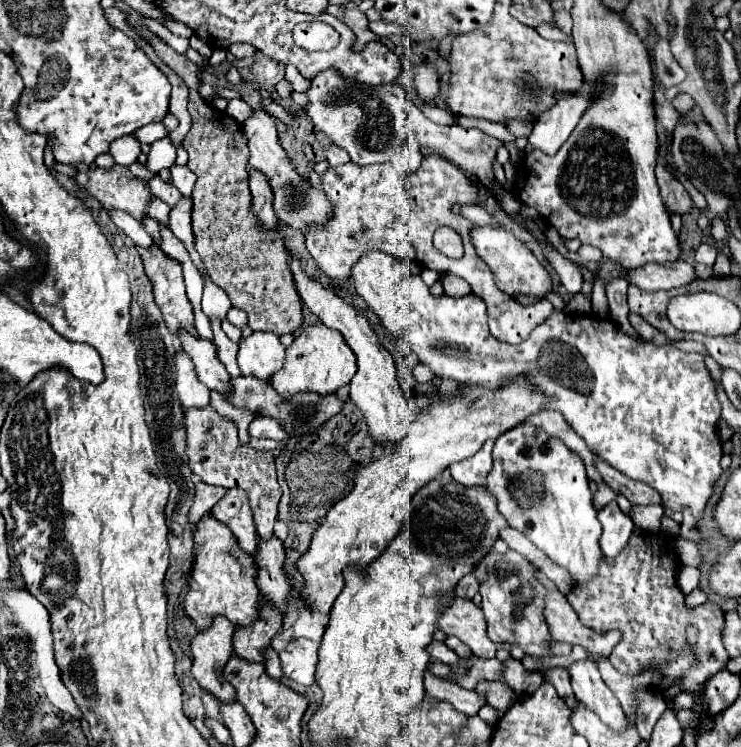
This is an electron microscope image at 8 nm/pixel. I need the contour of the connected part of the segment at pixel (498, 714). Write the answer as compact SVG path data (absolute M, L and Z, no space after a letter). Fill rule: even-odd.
M483 707L483 709L479 711L479 717L481 717L485 723L495 725L495 723L503 717L503 711L495 711L493 707Z

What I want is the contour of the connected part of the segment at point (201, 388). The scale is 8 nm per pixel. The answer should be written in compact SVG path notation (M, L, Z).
M177 353L175 355L175 367L177 367L175 389L177 389L181 405L185 409L207 407L211 391L205 383L199 383L199 377L195 375L195 367L191 363L191 357L187 353Z

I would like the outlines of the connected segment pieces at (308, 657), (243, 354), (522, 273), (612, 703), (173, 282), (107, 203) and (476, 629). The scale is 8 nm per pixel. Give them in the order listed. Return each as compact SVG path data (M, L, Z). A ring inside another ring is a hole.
M295 639L287 645L287 651L279 653L285 677L305 685L315 687L315 667L317 667L317 643L309 639Z
M253 331L249 337L241 337L237 363L243 375L253 375L257 379L269 381L279 367L283 367L285 347L275 333Z
M475 227L473 229L473 245L477 249L477 255L491 267L491 273L495 275L495 285L511 295L511 297L545 297L551 291L551 277L547 269L535 259L535 255L527 249L527 245L517 239L511 231L505 229L493 229L493 227Z
M591 661L573 663L569 671L579 703L583 703L589 711L595 711L595 715L599 715L599 719L603 719L603 723L607 723L607 727L613 731L625 731L627 715L621 711L619 699L615 699L615 695L603 683L597 665Z
M153 245L151 249L139 247L139 253L143 259L145 273L153 283L155 301L163 311L169 331L175 335L175 331L183 327L183 331L199 337L193 321L193 309L185 295L185 283L183 283L179 261L161 253L157 245Z
M115 165L113 169L89 169L75 175L77 183L85 187L109 211L125 211L139 223L147 217L147 205L153 199L147 183L131 175L127 167Z
M455 597L453 603L447 609L443 609L437 627L447 635L455 635L463 643L467 643L473 655L483 659L496 657L497 647L487 637L485 615L481 607L475 605L471 599Z

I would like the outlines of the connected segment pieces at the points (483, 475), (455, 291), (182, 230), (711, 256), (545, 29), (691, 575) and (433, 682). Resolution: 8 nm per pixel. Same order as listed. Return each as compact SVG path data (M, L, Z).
M485 441L485 445L477 451L477 455L465 459L465 461L459 461L459 463L453 463L449 469L451 469L451 475L457 483L465 485L465 487L473 487L473 485L483 485L483 479L487 479L487 473L491 471L491 447L493 447L493 441Z
M443 275L441 283L445 287L445 293L451 295L451 297L461 297L461 295L469 295L471 293L469 285L463 279L459 279L457 275Z
M183 197L183 199L171 209L169 221L171 221L171 231L173 231L173 235L179 237L179 239L185 243L185 247L187 247L187 251L191 253L191 259L195 261L197 269L199 269L201 273L205 273L205 269L203 269L203 265L201 265L201 259L199 259L199 253L195 251L195 245L193 245L193 231L191 231L191 199Z
M701 243L699 245L699 249L695 251L695 261L697 263L705 263L705 265L713 265L715 263L715 257L717 257L717 247L713 247L713 245L709 245L709 243Z
M549 23L539 25L537 31L539 31L539 35L545 37L545 39L553 39L553 41L569 41L569 37L567 37L565 33L561 33L557 27L553 27L553 25L549 25Z
M681 565L677 574L677 584L687 595L698 587L700 578L701 575L697 568Z
M429 671L424 675L424 688L431 697L437 697L441 701L451 703L457 711L465 713L465 715L477 715L477 711L485 705L483 697L473 689L465 689L457 683L451 683L447 679L439 679L435 675L431 675Z

